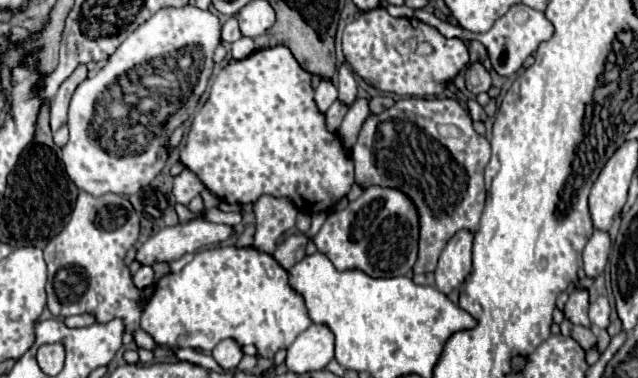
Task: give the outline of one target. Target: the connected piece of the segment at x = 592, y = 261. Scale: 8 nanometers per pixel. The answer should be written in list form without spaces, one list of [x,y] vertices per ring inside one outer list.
[[[594,230],[592,238],[584,248],[584,272],[586,276],[598,276],[604,272],[608,264],[608,256],[612,250],[612,240],[606,230]]]

